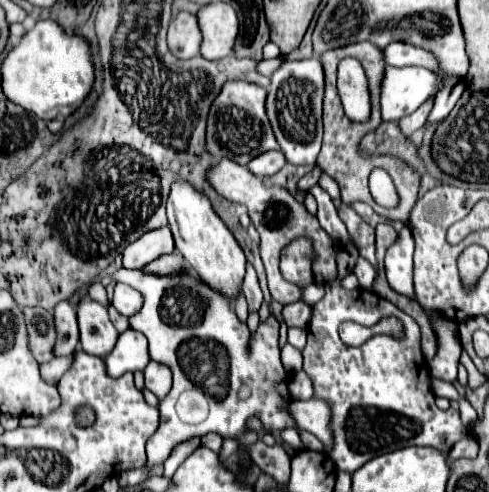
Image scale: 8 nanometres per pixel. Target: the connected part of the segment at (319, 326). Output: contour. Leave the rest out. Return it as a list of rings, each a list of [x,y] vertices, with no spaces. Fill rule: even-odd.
[[[339,279],[325,287],[325,297],[313,305],[307,345],[303,349],[303,371],[315,385],[315,397],[331,405],[335,437],[331,459],[337,461],[339,471],[355,473],[373,457],[409,445],[435,447],[449,453],[467,435],[457,409],[449,407],[443,411],[435,405],[431,375],[421,353],[419,325],[391,301],[367,289],[345,291],[339,287]],[[385,317],[395,317],[403,323],[401,337],[375,335],[359,347],[345,345],[339,337],[339,323],[355,321],[371,327]]]

